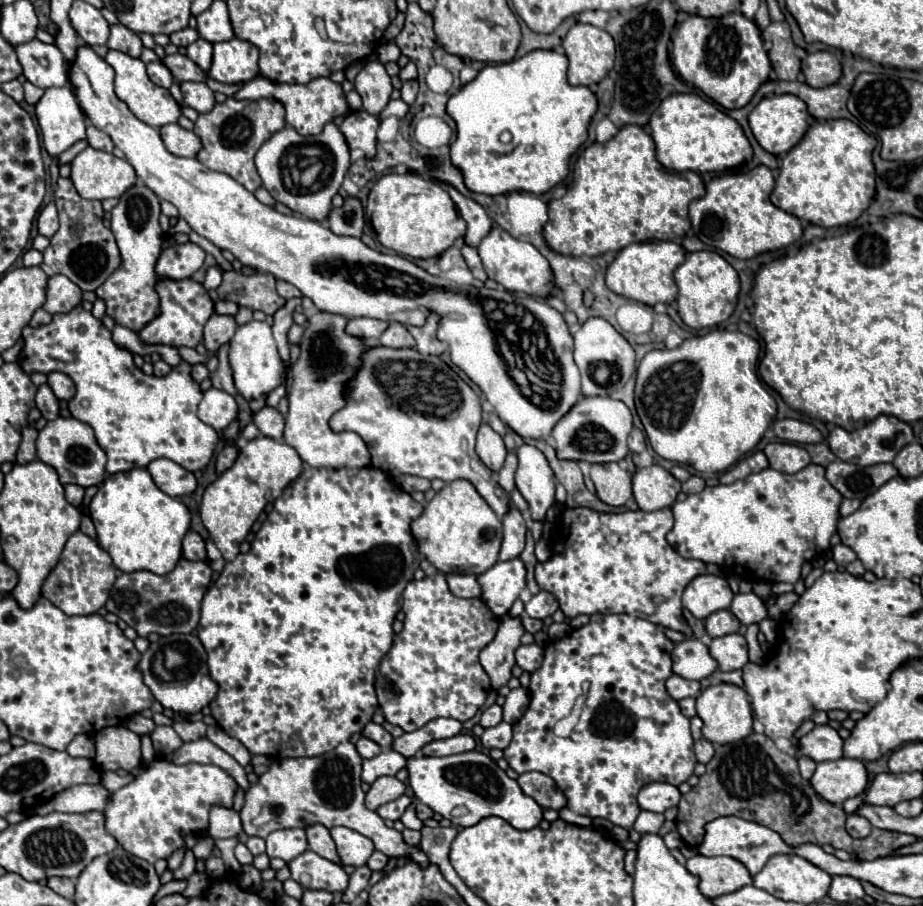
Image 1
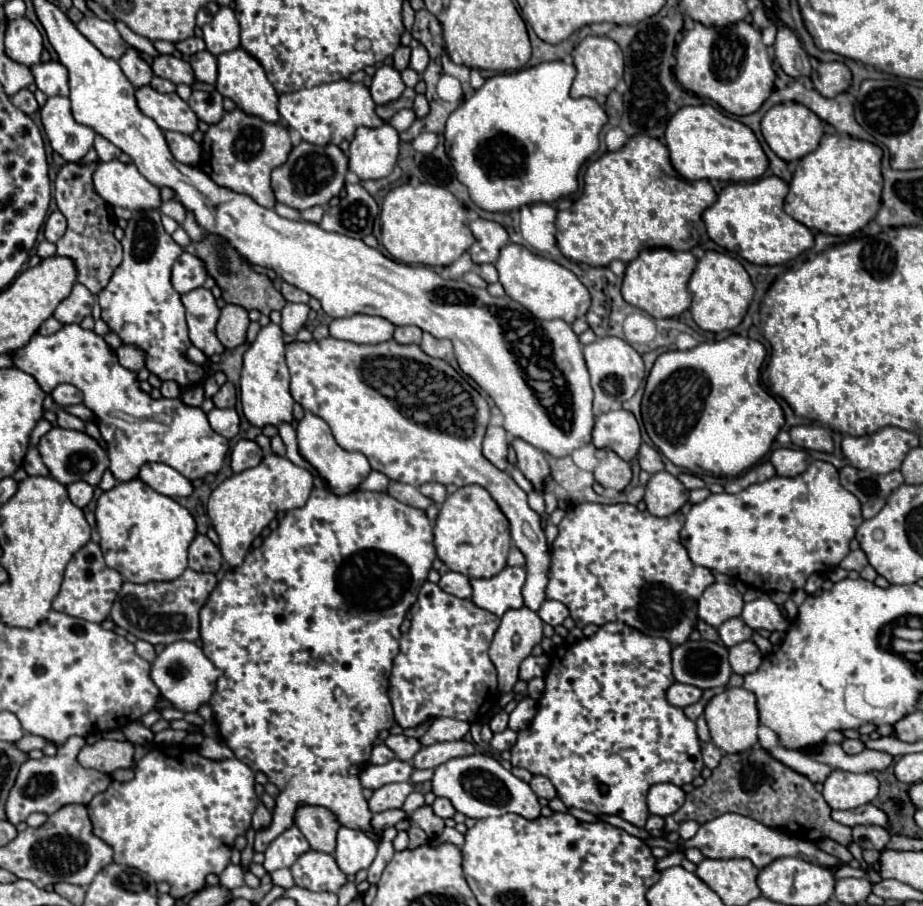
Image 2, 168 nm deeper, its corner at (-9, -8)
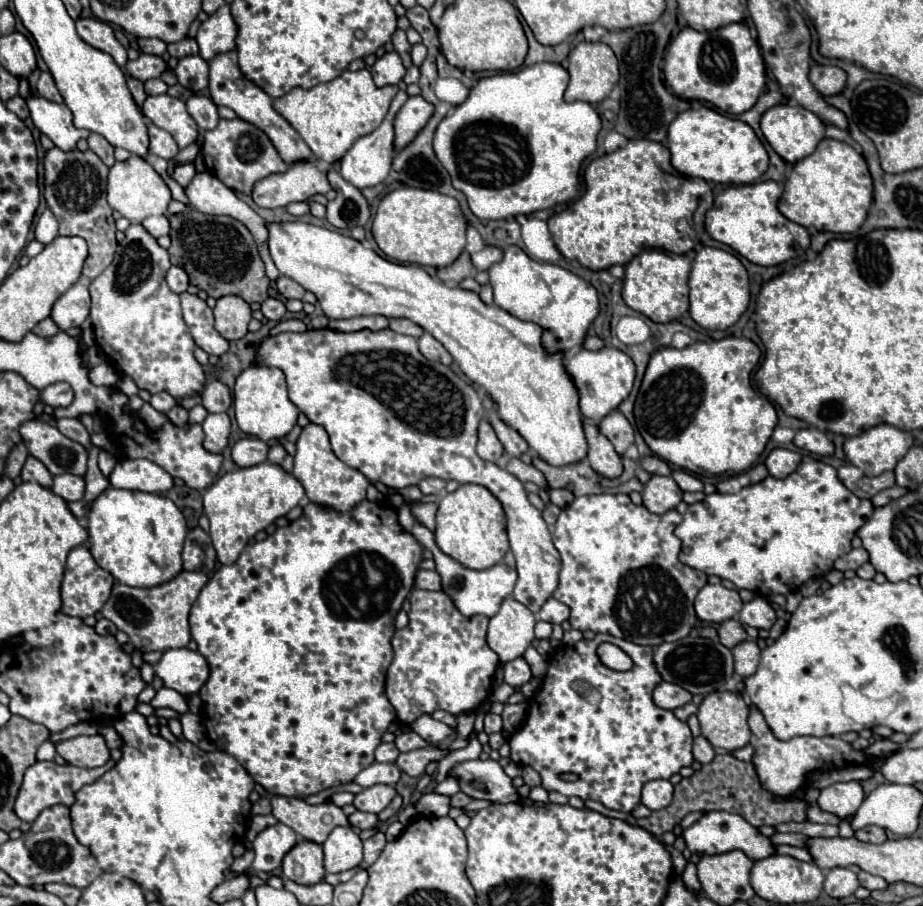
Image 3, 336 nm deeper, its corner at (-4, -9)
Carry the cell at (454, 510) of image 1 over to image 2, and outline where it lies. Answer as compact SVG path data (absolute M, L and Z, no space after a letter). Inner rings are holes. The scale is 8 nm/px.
M467 485L449 495L439 509L433 533L437 557L451 571L457 571L469 579L493 577L507 563L507 553L511 547L509 523L481 485Z

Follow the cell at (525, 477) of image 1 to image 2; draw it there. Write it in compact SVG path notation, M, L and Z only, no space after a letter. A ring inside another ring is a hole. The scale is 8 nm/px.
M513 439L511 445L517 453L517 467L531 481L533 489L543 495L545 493L545 481L551 477L549 463L547 463L545 455L537 447L525 443L523 439Z

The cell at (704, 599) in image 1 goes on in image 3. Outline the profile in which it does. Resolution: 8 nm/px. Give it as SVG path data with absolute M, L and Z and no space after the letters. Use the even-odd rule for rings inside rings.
M706 584L698 592L694 608L704 622L724 622L738 616L742 600L736 590L728 590L722 584Z

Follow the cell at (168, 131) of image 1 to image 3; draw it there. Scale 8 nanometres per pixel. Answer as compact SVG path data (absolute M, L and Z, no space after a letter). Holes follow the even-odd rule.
M148 122L146 126L148 126L148 136L150 136L148 154L162 156L162 158L166 158L166 160L170 160L174 154L178 154L178 146L176 146L174 138L172 138L166 130L154 126L152 122Z

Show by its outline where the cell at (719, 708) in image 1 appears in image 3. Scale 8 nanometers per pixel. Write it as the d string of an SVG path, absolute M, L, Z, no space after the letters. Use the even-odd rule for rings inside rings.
M724 690L708 694L698 708L702 736L708 738L714 748L726 752L746 746L752 736L746 722L748 712L750 708L738 692Z

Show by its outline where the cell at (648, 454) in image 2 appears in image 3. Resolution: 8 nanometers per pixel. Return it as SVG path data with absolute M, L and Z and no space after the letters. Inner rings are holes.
M648 456L648 458L644 458L642 462L640 462L640 466L646 470L646 472L650 472L650 474L658 474L658 476L670 476L670 466L662 460L662 458L658 458L658 456Z

